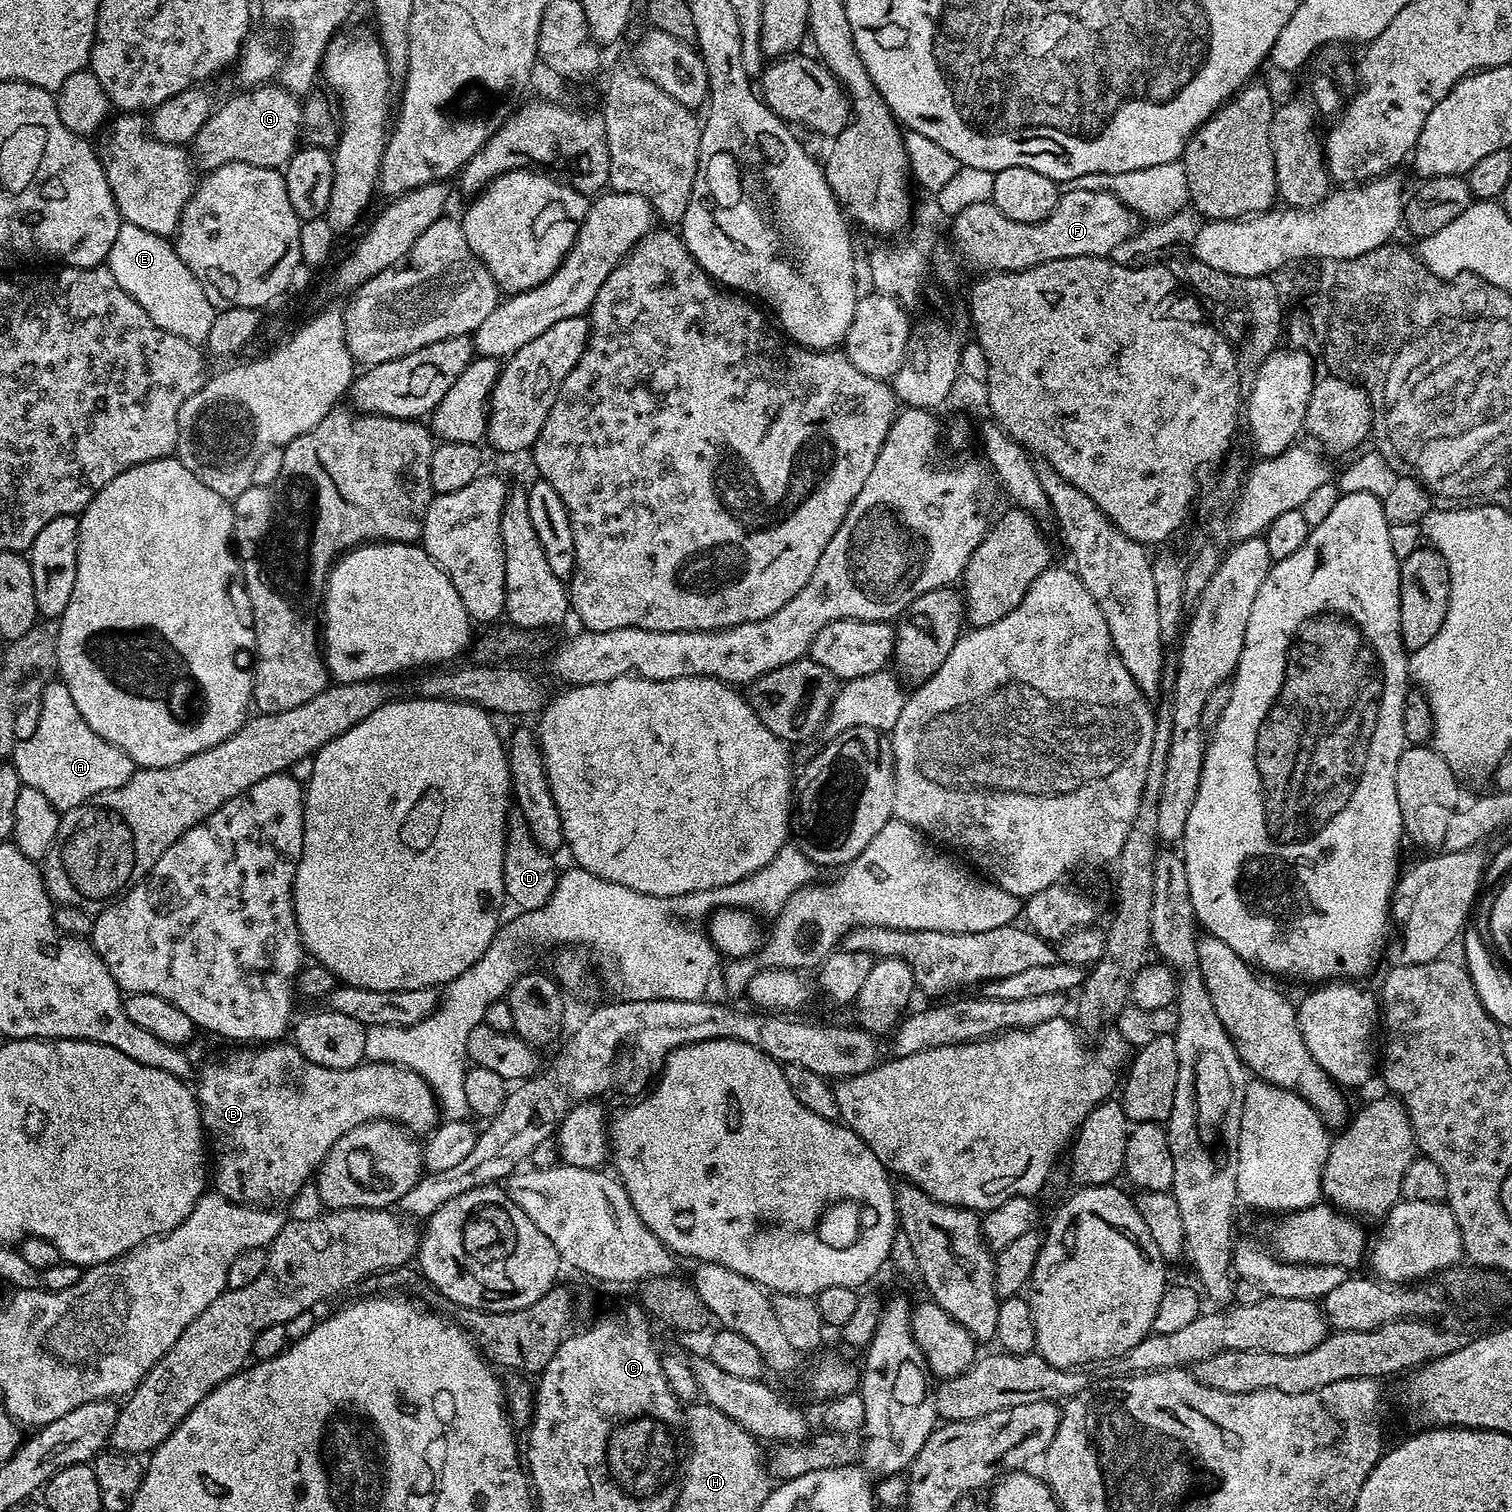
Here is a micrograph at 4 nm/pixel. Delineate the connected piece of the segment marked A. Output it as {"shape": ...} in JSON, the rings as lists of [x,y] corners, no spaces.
{"shape":[[[53,682],[42,690],[42,702],[38,722],[31,734],[25,740],[16,741],[10,762],[20,775],[21,785],[25,788],[42,790],[45,798],[61,813],[69,812],[72,808],[82,806],[90,798],[102,794],[111,788],[122,786],[132,776],[134,765],[132,760],[118,746],[110,746],[106,738],[98,738],[90,726],[86,726],[86,718],[78,714],[78,706],[74,706],[74,698],[70,698],[70,690],[59,682]]]}

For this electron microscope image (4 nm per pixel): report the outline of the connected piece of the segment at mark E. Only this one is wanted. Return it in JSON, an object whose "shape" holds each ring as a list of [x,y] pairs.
{"shape":[[[121,223],[118,238],[114,238],[114,242],[110,246],[106,266],[110,270],[110,274],[114,274],[118,286],[122,286],[122,290],[126,290],[126,294],[133,296],[138,302],[138,306],[142,306],[142,310],[146,310],[146,314],[150,314],[154,326],[158,326],[162,330],[170,330],[170,334],[178,334],[178,338],[186,338],[191,344],[197,346],[203,345],[207,341],[210,326],[214,322],[218,309],[210,302],[210,298],[206,298],[198,278],[194,278],[194,274],[190,274],[190,266],[186,266],[186,262],[182,262],[182,258],[178,258],[175,247],[165,237],[150,234],[150,230],[142,230],[142,226]]]}

